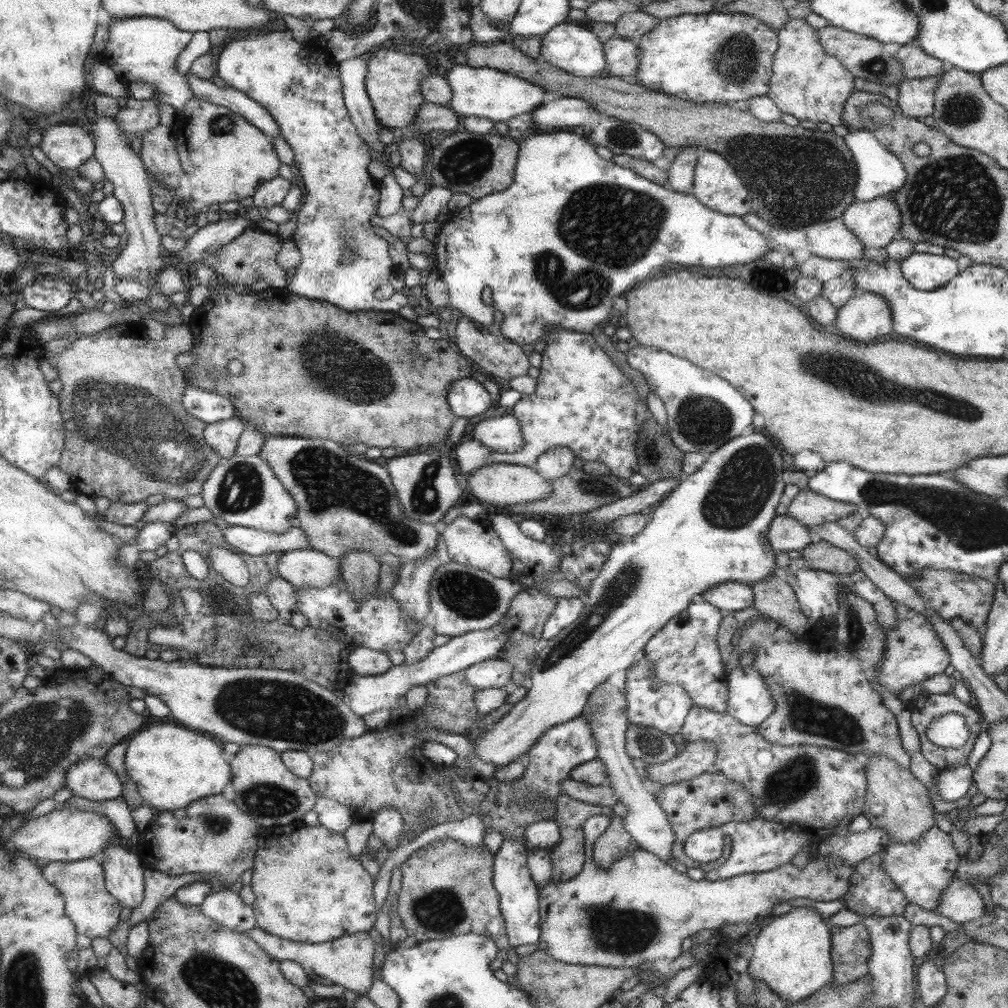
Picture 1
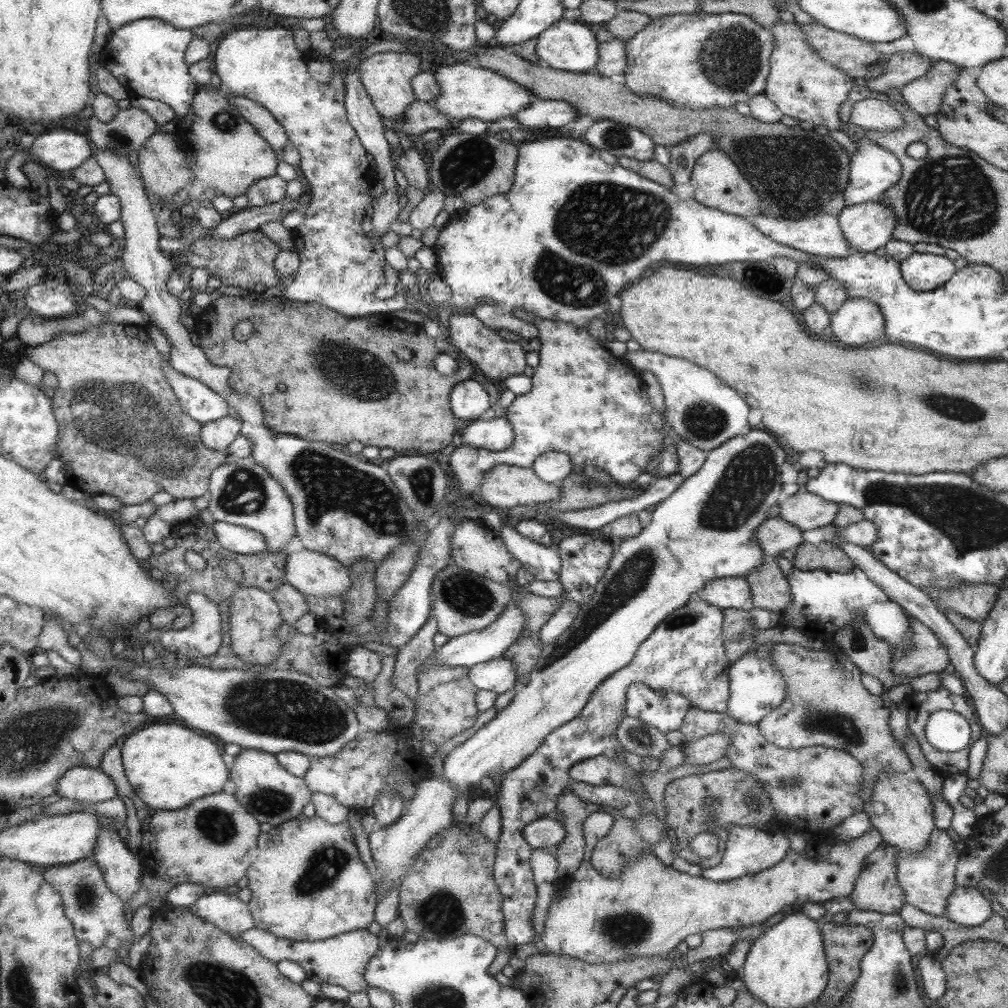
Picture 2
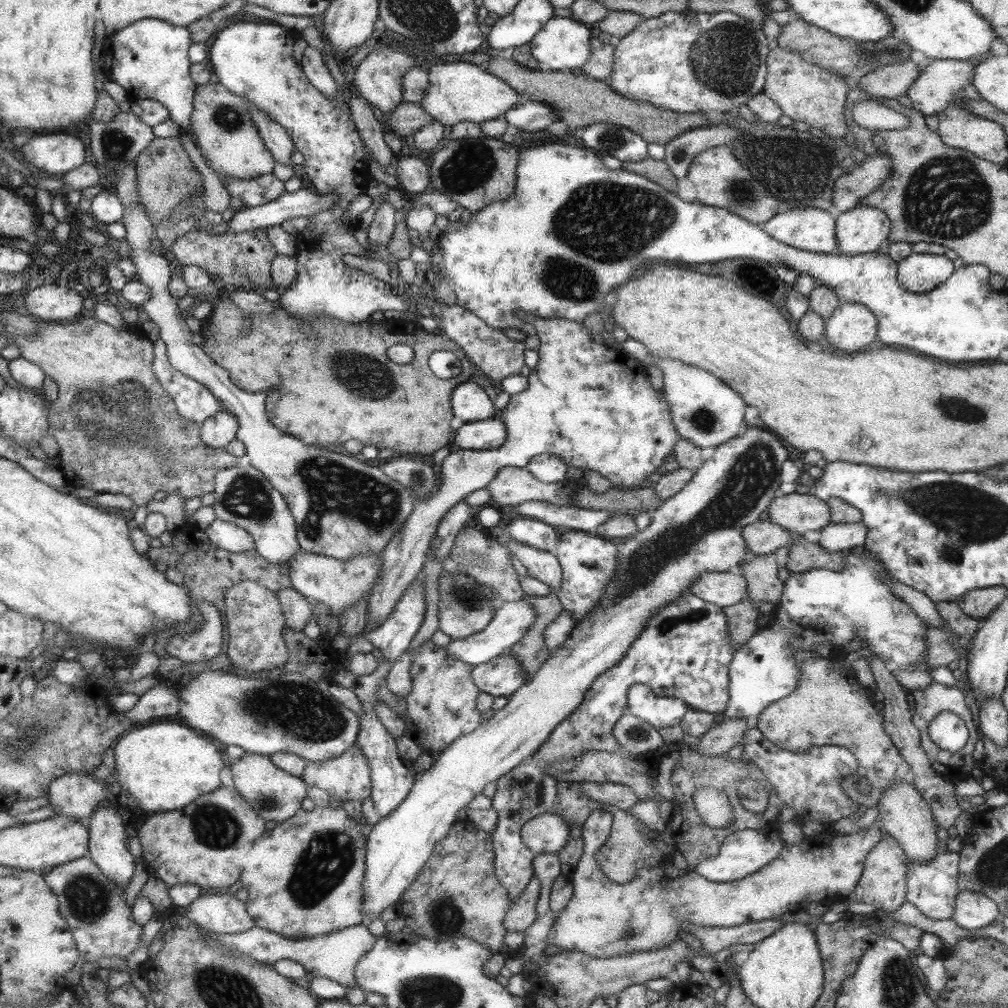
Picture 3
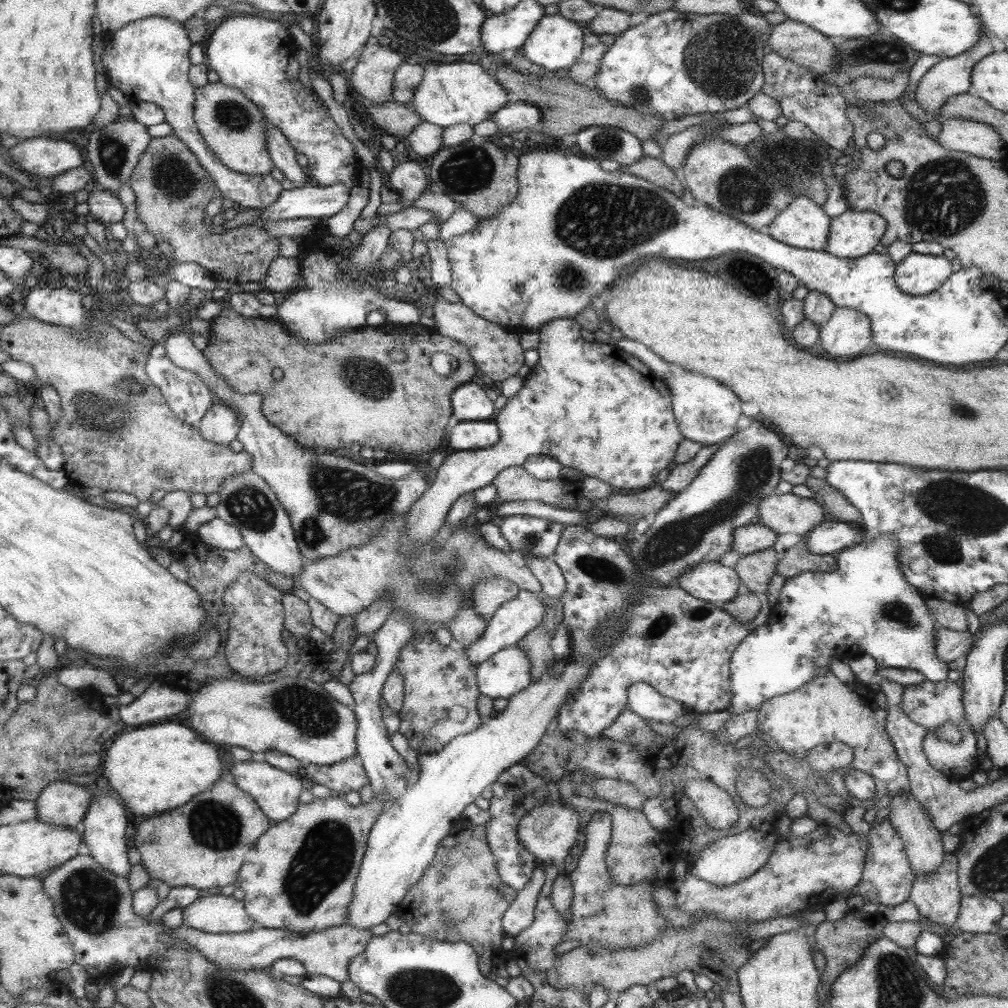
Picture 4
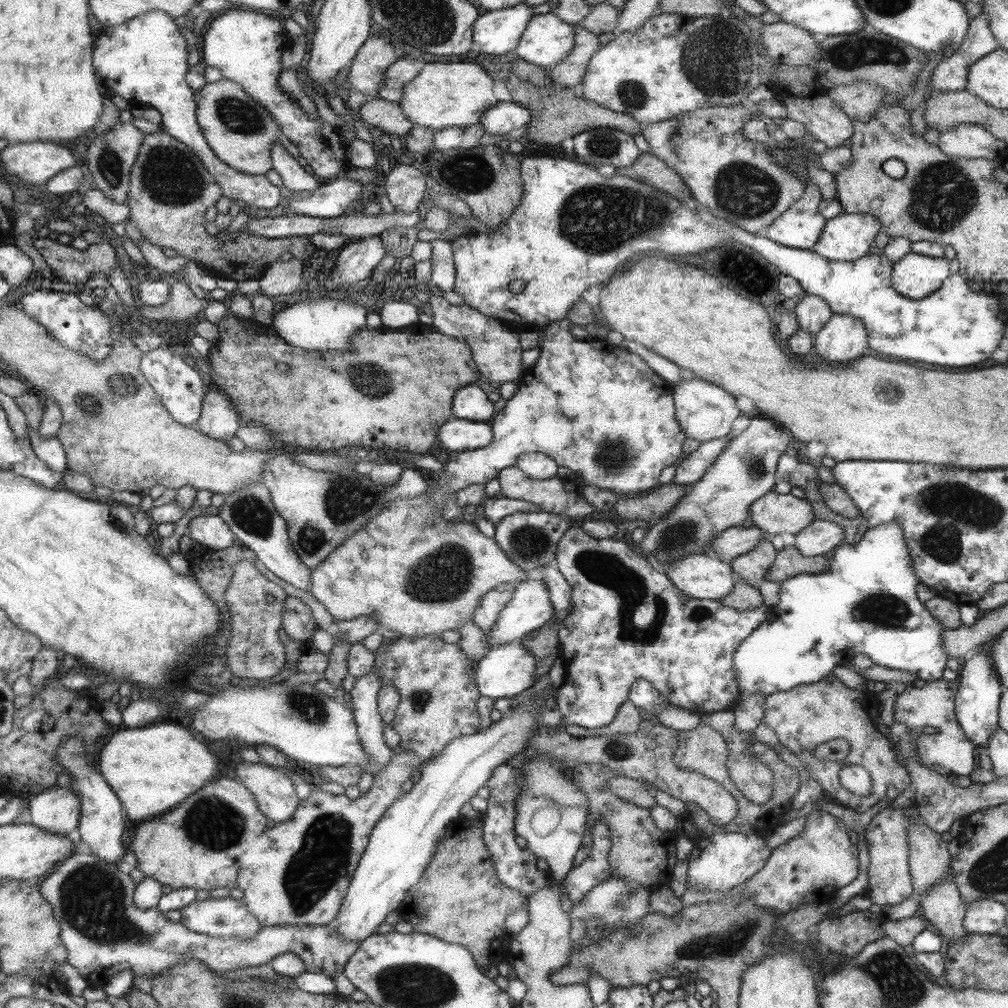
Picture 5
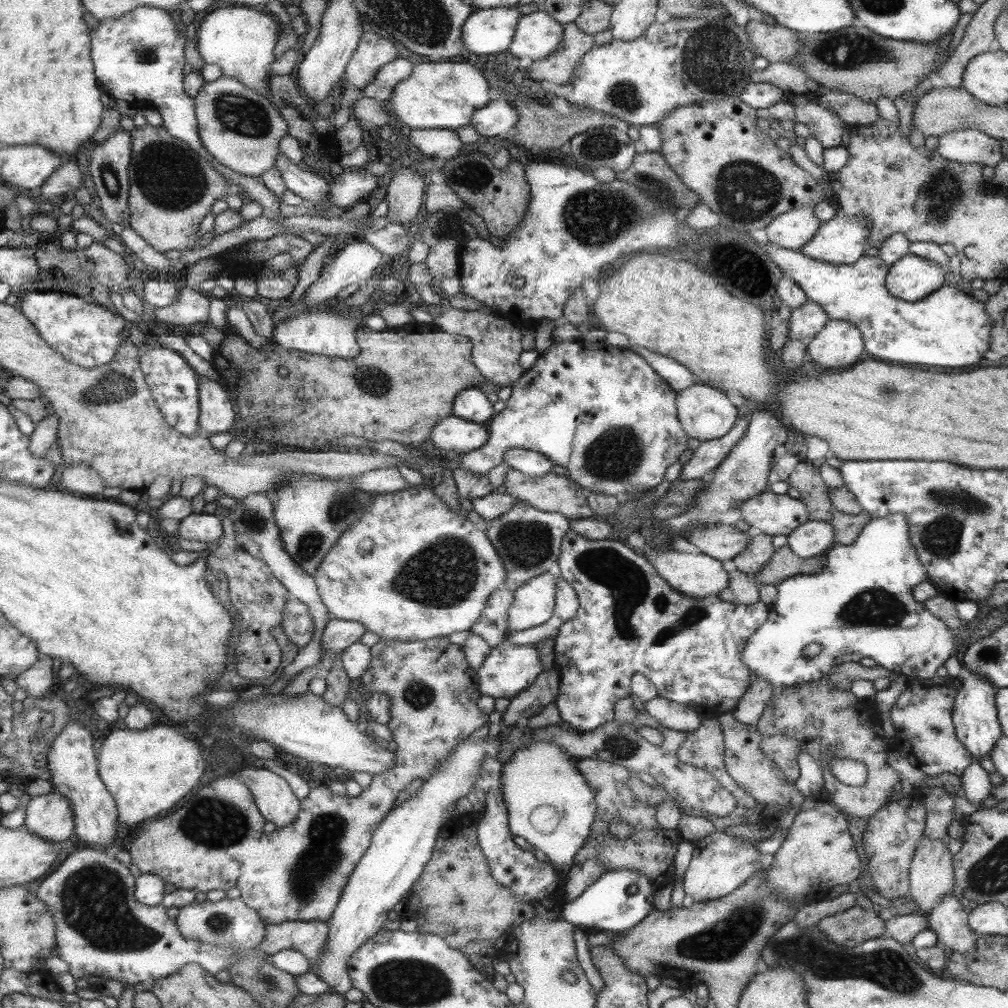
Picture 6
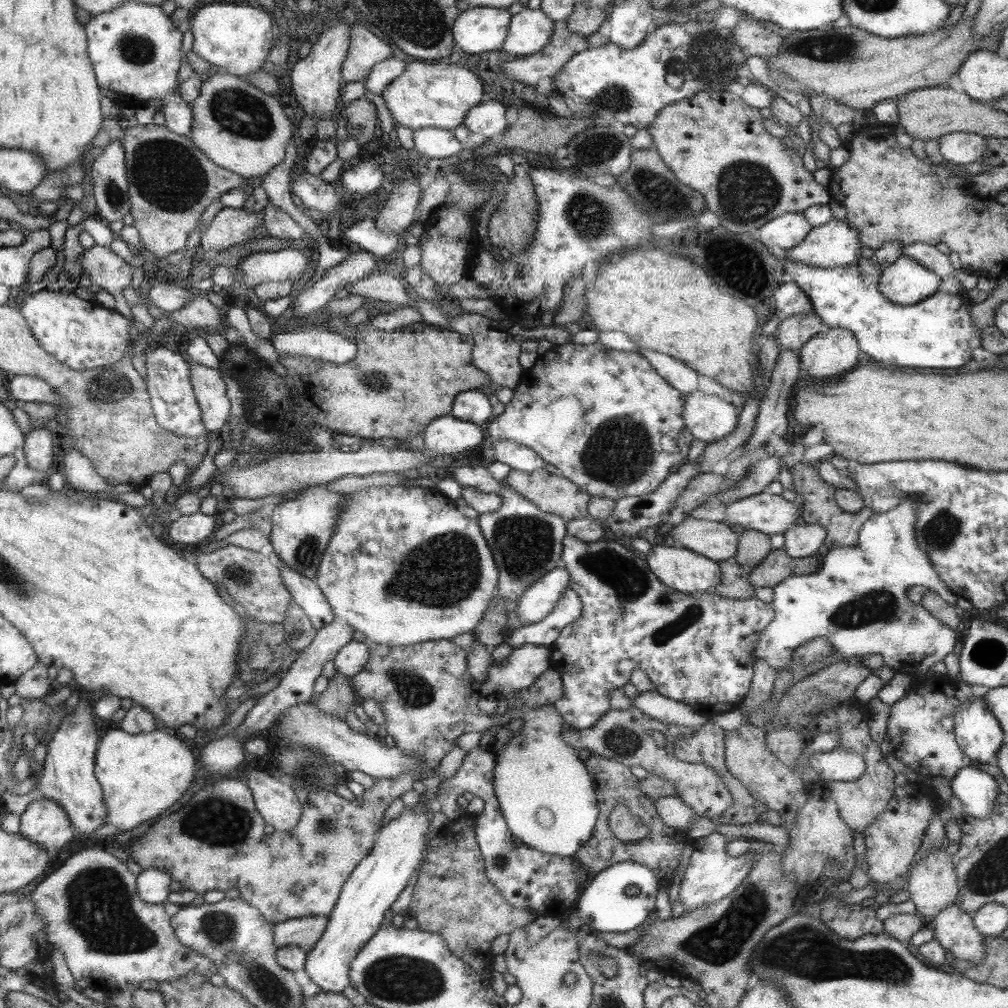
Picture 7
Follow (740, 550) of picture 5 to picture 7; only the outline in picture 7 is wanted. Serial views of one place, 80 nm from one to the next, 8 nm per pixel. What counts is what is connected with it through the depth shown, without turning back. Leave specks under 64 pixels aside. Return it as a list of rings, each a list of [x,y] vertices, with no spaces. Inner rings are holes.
[[[689,516],[673,526],[667,535],[671,545],[675,542],[716,563],[736,553],[737,536],[724,523],[694,520]]]

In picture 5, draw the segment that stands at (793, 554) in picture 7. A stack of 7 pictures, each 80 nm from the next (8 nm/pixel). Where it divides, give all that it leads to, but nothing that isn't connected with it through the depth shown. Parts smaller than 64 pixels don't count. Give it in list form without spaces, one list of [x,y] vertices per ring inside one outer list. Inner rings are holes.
[[[814,519],[809,526],[795,535],[793,547],[803,556],[819,556],[839,547],[843,540],[843,529],[827,520]]]

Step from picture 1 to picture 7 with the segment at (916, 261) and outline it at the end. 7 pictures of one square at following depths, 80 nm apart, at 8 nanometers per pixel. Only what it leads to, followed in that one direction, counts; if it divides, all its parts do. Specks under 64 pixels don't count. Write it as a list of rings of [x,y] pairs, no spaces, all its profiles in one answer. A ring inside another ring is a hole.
[[[906,256],[884,266],[878,278],[878,290],[893,304],[909,306],[930,298],[940,278]]]

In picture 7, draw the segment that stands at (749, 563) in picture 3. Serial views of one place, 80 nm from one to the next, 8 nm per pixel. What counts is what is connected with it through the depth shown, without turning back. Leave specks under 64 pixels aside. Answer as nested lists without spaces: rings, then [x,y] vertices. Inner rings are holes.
[[[745,530],[737,537],[735,562],[745,572],[757,566],[773,549],[770,546],[770,536],[753,530]]]

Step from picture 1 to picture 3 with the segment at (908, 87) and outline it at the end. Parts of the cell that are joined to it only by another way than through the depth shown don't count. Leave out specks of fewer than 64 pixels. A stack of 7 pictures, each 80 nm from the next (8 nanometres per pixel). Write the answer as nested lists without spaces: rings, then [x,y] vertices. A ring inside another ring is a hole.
[[[975,56],[969,60],[935,59],[929,62],[905,94],[913,109],[923,117],[939,115],[950,103],[954,92],[959,92],[970,82],[971,70],[984,58]]]

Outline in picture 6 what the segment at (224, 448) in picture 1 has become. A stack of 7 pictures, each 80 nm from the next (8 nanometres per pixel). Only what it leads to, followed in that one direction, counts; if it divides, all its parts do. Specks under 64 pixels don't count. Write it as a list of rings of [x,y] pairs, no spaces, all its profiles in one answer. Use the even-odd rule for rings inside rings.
[[[201,375],[199,392],[201,433],[207,435],[229,432],[233,427],[239,425],[229,392],[227,392],[227,388],[219,384],[219,381]]]

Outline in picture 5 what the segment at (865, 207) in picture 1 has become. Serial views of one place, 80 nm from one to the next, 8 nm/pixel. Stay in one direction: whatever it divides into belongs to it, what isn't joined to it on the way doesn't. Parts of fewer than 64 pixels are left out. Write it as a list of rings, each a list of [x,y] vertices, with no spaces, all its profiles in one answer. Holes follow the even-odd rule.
[[[842,212],[825,221],[816,243],[809,249],[827,260],[853,262],[867,254],[879,227],[878,217]]]

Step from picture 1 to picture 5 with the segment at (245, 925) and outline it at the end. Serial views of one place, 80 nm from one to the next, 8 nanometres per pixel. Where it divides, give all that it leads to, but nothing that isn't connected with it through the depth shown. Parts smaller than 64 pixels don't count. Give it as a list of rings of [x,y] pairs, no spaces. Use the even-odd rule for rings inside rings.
[[[230,896],[218,899],[209,897],[202,901],[195,901],[180,912],[181,921],[187,925],[187,928],[213,938],[235,936],[237,939],[253,939],[262,926],[256,916],[247,910],[246,904],[243,904],[241,899],[233,900]]]

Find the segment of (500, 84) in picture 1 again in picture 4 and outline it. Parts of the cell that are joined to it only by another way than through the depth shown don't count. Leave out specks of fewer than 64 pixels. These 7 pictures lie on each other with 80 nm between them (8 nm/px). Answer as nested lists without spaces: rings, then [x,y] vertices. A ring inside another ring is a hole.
[[[451,62],[451,64],[426,64],[419,84],[415,86],[411,100],[407,104],[421,121],[445,129],[455,124],[469,127],[490,119],[505,106],[505,90],[495,84],[477,64]]]

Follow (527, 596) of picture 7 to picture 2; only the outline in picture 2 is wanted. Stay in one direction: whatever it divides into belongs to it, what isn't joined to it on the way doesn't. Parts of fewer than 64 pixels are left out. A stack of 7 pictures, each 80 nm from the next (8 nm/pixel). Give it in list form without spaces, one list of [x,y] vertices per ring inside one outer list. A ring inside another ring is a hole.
[[[509,602],[509,604],[503,608],[503,612],[501,612],[491,624],[483,628],[483,630],[466,632],[461,636],[448,638],[442,646],[435,647],[433,655],[431,655],[427,661],[446,667],[463,667],[468,669],[475,664],[501,657],[505,649],[509,648],[519,636],[524,622],[525,615],[523,615],[523,612],[515,608],[512,602]]]

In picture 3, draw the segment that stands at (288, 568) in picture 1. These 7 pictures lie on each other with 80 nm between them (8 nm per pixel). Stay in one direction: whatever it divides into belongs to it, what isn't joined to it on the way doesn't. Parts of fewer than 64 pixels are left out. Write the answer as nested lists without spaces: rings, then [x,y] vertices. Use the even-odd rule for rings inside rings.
[[[300,551],[289,562],[290,587],[301,594],[301,597],[308,597],[339,613],[341,609],[355,605],[359,599],[369,598],[369,590],[374,588],[382,568],[380,555],[380,552],[377,555],[363,553],[353,555],[350,559],[337,560]]]

